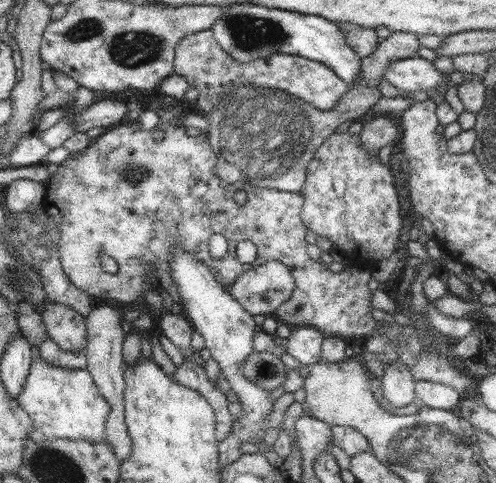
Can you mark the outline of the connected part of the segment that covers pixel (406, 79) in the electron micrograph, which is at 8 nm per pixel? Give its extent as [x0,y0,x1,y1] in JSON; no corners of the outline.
[385,55,451,95]

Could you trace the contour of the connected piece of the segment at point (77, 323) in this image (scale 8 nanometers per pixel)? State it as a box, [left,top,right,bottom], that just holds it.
[40,302,86,352]

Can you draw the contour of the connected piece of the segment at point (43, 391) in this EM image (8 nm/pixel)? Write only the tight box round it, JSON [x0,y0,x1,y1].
[17,356,110,446]

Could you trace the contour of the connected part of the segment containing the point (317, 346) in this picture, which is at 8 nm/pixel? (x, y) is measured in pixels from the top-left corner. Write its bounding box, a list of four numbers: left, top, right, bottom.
[285,327,326,365]

